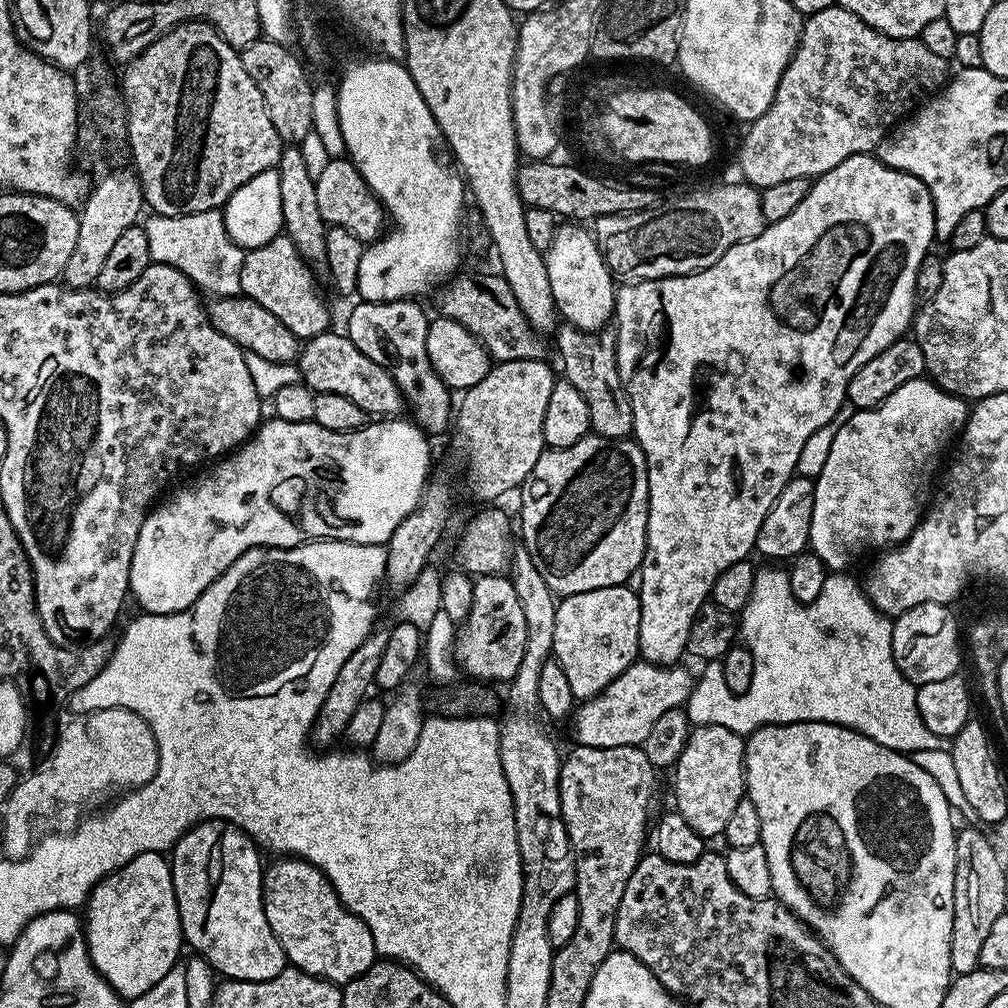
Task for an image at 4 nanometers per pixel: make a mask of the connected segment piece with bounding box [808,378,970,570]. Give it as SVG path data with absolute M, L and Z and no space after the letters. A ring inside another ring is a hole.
M921 378L906 382L906 386L898 386L898 390L894 390L894 394L890 394L890 398L883 400L878 407L866 408L854 413L846 422L846 426L842 426L842 430L838 430L838 434L834 434L834 442L830 446L830 454L826 454L826 462L819 465L817 471L820 473L814 476L816 489L814 490L814 518L810 518L810 538L808 539L810 551L818 558L822 558L822 562L829 570L844 570L847 569L844 567L851 560L858 559L863 552L868 552L871 548L887 550L897 544L903 544L906 537L916 529L926 511L926 505L930 500L928 487L932 484L932 475L935 474L936 467L938 467L937 472L941 467L940 455L943 454L944 447L948 443L951 445L959 437L964 423L968 421L969 411L969 401L961 400L959 396L950 395L931 379Z

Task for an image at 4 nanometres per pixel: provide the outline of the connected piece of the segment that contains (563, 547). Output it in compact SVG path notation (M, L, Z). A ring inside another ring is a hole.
M589 434L584 436L574 446L565 448L548 448L538 458L534 470L524 480L519 489L520 496L520 520L518 516L518 536L522 539L522 546L530 554L534 566L538 566L538 574L542 574L542 582L550 586L550 590L557 597L573 596L582 594L586 590L602 590L602 586L618 586L626 584L627 578L639 568L644 557L646 546L646 522L648 521L648 463L644 452L636 443L635 439L625 438L623 440L607 440L604 436Z

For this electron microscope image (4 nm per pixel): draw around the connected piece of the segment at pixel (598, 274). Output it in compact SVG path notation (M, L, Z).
M564 222L556 228L555 236L546 248L550 290L563 323L587 332L598 332L613 319L617 285L600 247L596 245L595 235L584 228L587 227L576 222Z

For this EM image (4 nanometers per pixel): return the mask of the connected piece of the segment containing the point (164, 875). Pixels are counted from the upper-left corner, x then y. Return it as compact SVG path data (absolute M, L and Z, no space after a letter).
M142 850L138 858L134 858L116 872L111 872L105 880L98 882L98 886L94 886L94 890L88 895L88 913L83 913L82 916L84 937L93 966L101 978L125 1001L146 994L146 990L150 990L154 982L160 981L181 959L180 944L182 948L185 943L178 902L174 894L172 866L165 857L163 860L160 856L163 855L159 851Z

